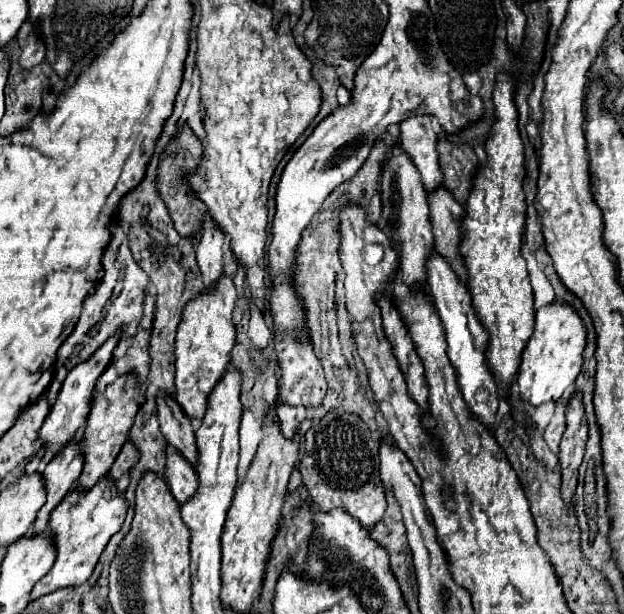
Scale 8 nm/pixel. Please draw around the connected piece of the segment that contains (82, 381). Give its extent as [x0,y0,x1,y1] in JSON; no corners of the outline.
[39,334,119,452]

